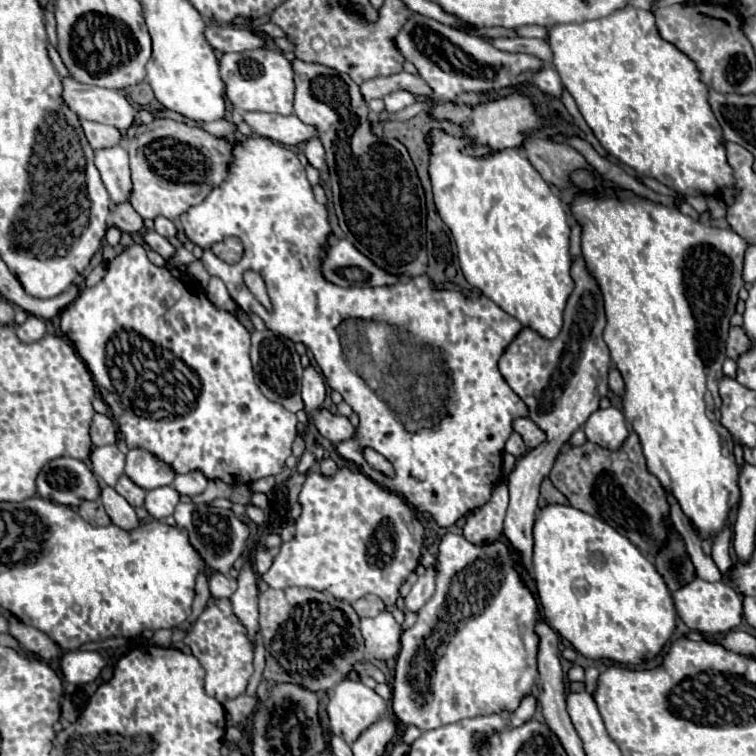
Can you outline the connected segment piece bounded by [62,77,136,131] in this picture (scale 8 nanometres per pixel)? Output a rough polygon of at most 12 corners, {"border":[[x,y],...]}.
{"border":[[62,79],[62,101],[80,119],[126,131],[136,109],[122,93]]}

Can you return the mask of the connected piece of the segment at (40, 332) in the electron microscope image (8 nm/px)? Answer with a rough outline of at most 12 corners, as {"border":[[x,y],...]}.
{"border":[[30,315],[18,325],[23,343],[36,343],[46,335],[42,319]]}

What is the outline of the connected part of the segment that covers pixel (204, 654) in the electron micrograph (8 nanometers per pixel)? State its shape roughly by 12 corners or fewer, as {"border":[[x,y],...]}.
{"border":[[210,599],[184,643],[220,703],[246,691],[252,643],[230,599]]}

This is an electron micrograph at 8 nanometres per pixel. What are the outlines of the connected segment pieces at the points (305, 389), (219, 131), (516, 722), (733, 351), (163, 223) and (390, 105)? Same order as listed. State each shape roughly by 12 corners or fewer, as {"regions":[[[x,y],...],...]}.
{"regions":[[[312,365],[304,369],[302,399],[306,413],[322,407],[324,379]],[[226,119],[194,122],[216,137],[234,135],[236,127]],[[524,697],[510,719],[510,727],[520,727],[532,719],[536,697]],[[732,327],[726,343],[730,359],[750,351],[754,343],[742,327]],[[166,217],[154,219],[160,235],[176,233],[174,223]],[[396,91],[386,97],[384,109],[394,113],[414,103],[408,91]]]}

